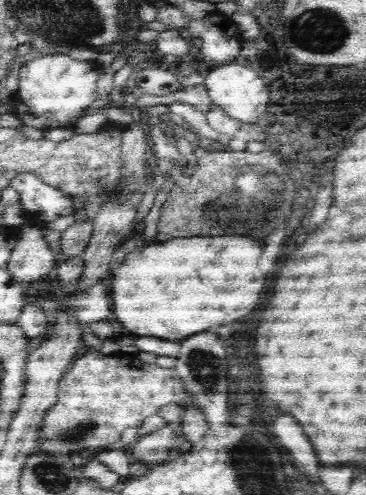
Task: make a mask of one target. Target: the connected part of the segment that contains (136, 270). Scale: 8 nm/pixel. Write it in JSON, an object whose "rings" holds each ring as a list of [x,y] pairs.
{"rings":[[[227,235],[147,245],[127,255],[125,265],[113,275],[113,313],[133,335],[161,335],[169,341],[233,325],[255,309],[265,289],[265,273],[259,269],[263,243],[256,237]]]}

